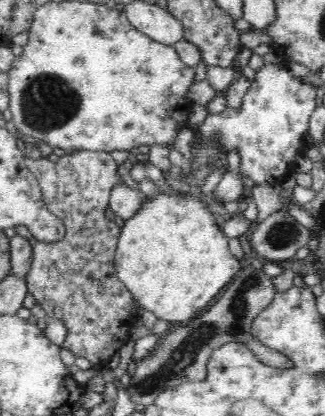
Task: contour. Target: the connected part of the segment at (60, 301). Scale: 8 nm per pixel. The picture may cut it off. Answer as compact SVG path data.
M88 151L57 152L52 159L38 160L26 158L27 168L34 174L39 187L40 199L46 210L58 219L65 228L63 236L53 242L37 240L26 226L16 227L16 233L31 243L30 267L26 273L27 293L44 309L47 318L58 319L66 327L58 349L66 350L76 359L84 359L88 365L101 366L126 344L130 327L138 323L140 302L134 299L129 289L118 279L113 266L113 249L119 234L118 223L105 215L107 189L112 182L120 180L117 174L117 161L111 153Z

